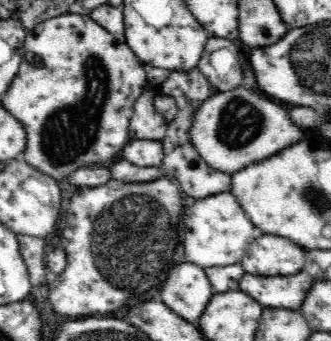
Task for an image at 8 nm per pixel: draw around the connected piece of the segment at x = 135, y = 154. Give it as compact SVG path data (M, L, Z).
M130 140L120 152L120 159L128 160L138 167L161 168L164 146L161 140Z

